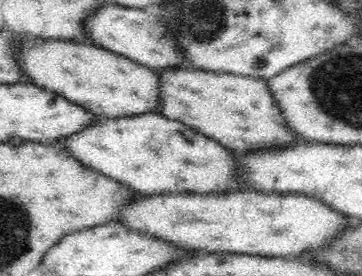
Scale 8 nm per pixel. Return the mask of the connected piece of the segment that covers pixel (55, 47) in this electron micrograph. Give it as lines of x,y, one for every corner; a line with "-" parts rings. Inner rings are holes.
46,39
45,41
20,41
17,60
21,70
27,74
27,83
47,88
59,96
77,104
97,116
109,118
131,117
143,113
157,112
161,95
159,70
145,67
114,51
99,48
89,43
77,43
69,40

